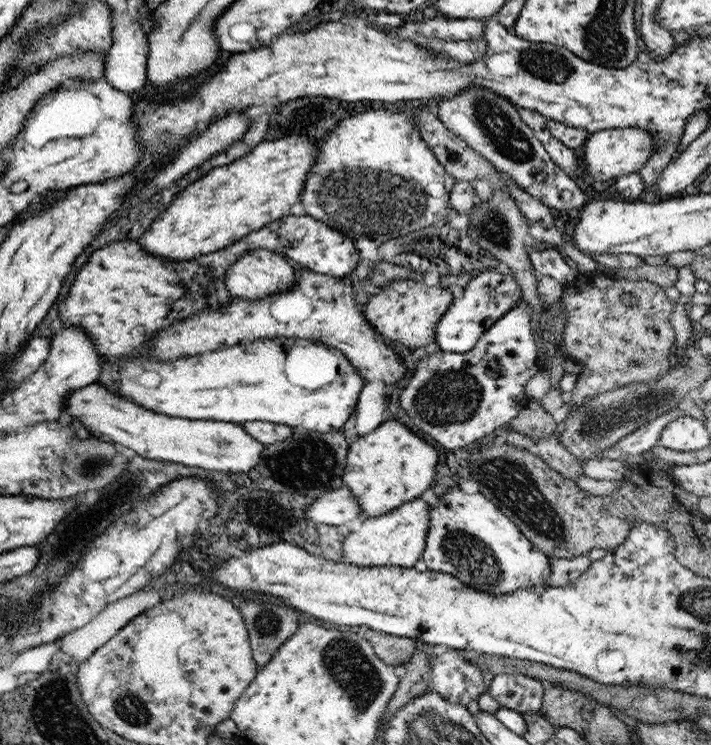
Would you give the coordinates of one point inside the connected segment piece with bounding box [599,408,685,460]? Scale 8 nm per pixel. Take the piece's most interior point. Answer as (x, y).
(644, 438)

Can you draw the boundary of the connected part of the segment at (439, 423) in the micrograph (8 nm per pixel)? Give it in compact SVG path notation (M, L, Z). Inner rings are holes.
M522 300L484 331L471 351L458 354L439 350L421 358L400 396L402 409L406 410L418 429L432 437L437 444L442 444L442 448L456 450L482 440L500 427L508 427L522 408L529 404L530 400L525 393L526 383L531 376L543 369L535 334L531 328L532 315L533 308Z

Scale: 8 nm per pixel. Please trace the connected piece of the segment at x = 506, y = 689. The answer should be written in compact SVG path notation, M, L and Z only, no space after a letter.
M520 672L497 674L489 684L488 693L501 707L522 714L540 713L544 683Z

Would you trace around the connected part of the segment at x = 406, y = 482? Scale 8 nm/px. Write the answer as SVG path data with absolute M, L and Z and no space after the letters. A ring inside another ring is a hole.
M398 420L383 422L374 432L356 438L356 442L352 442L348 448L342 481L357 498L363 512L362 515L368 519L394 511L401 504L418 498L424 491L432 488L435 483L436 468L439 468L438 450L432 444L419 438Z

